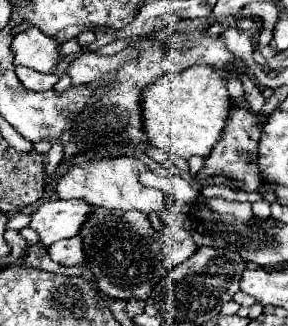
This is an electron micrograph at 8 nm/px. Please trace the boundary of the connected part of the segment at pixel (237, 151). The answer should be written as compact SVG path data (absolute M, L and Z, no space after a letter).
M248 107L246 109L232 109L222 139L214 145L212 153L206 157L206 165L196 175L196 179L206 179L216 173L222 173L230 181L234 181L240 189L258 191L258 187L262 185L262 179L258 177L258 165L256 165L256 149L258 149L260 135L262 135L262 127L256 119L256 113L252 113Z

